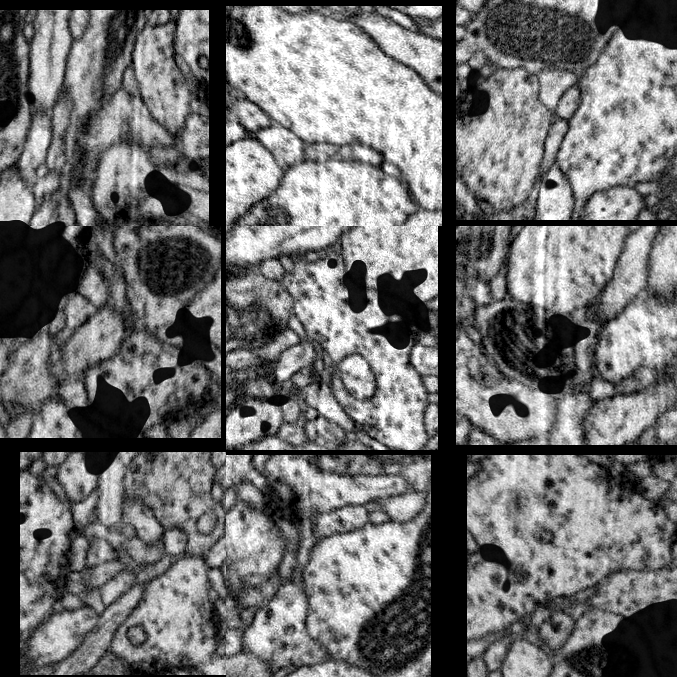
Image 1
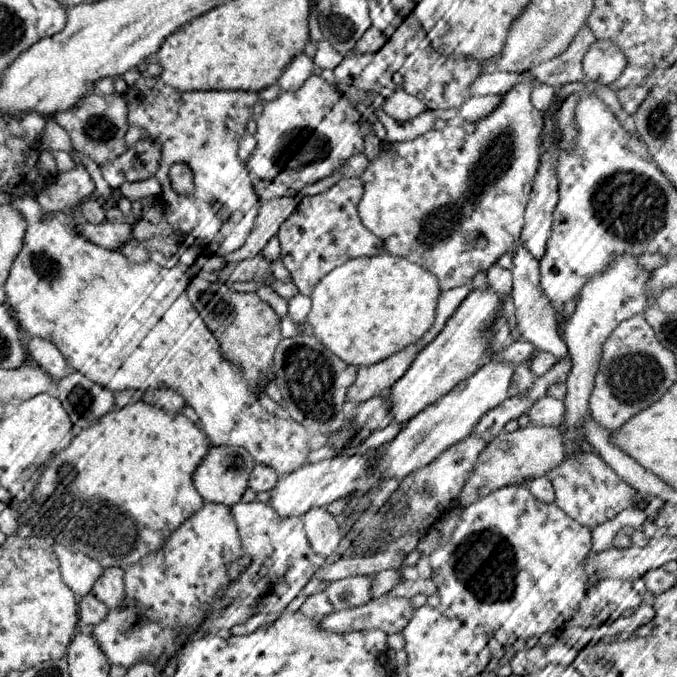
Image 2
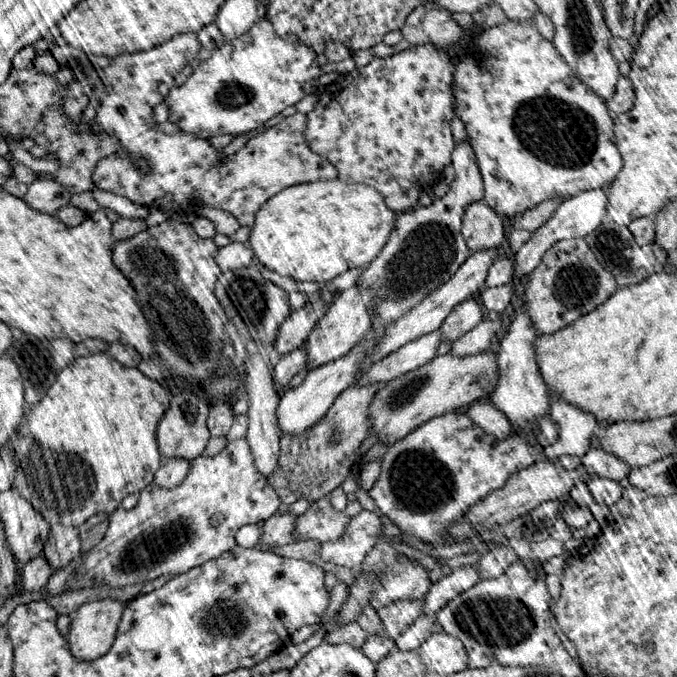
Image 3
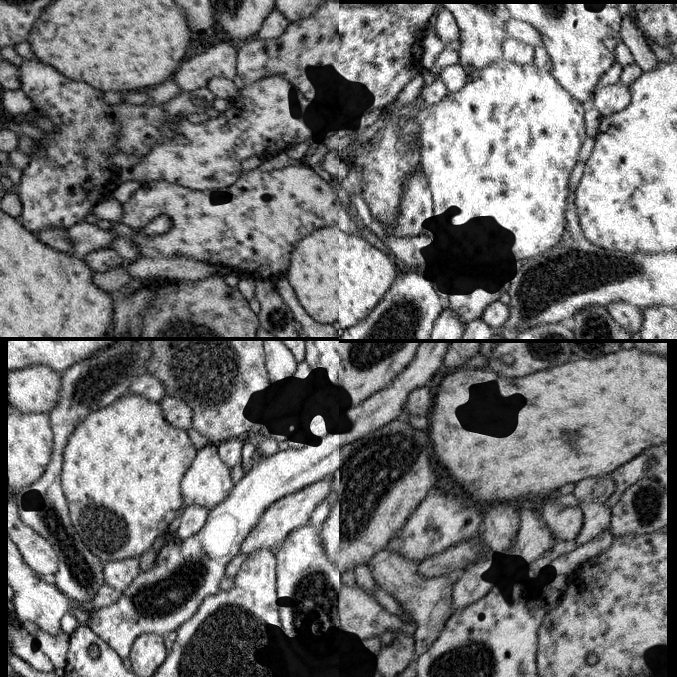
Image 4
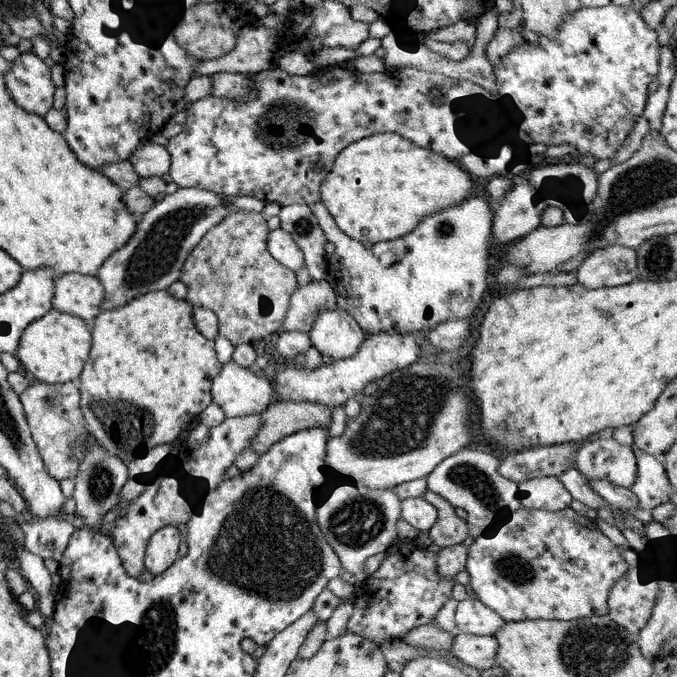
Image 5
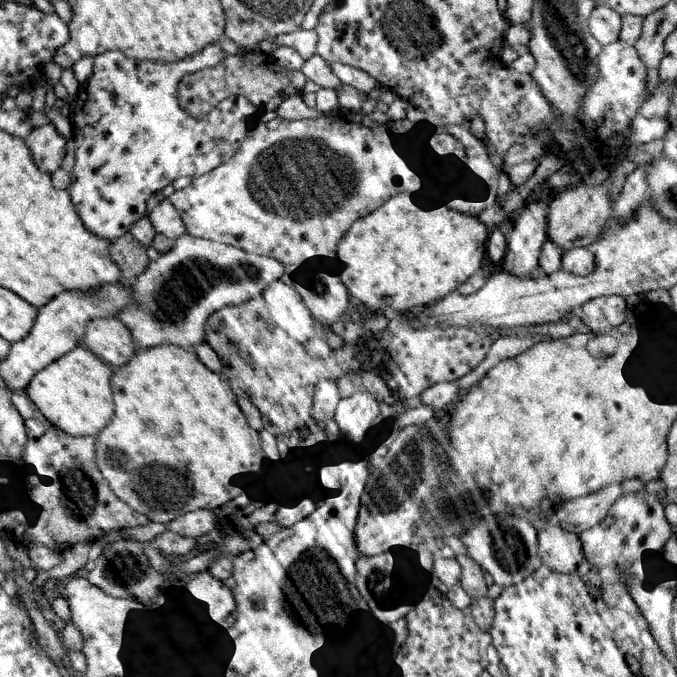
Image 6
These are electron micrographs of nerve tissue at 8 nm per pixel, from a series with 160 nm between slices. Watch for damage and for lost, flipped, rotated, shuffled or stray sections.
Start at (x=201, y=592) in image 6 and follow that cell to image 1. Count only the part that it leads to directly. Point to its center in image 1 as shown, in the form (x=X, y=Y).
(x=610, y=212)

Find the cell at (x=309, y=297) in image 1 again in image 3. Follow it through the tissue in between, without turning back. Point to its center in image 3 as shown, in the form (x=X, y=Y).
(x=185, y=175)

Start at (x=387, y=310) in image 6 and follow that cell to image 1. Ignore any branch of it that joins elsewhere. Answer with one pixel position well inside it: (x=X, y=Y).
(x=562, y=256)

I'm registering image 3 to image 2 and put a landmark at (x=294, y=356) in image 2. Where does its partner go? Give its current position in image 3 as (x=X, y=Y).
(x=223, y=285)

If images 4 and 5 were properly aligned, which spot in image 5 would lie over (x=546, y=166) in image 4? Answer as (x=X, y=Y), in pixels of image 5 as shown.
(x=625, y=90)

